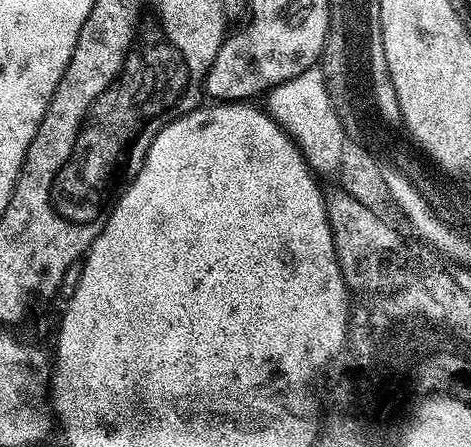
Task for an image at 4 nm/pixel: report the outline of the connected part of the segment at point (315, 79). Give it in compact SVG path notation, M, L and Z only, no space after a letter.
M319 65L311 66L306 72L278 84L266 95L267 113L293 138L315 175L321 171L336 169L340 158L340 126L332 113L329 99L326 80Z

